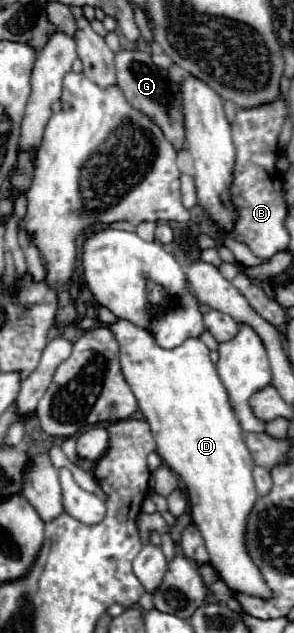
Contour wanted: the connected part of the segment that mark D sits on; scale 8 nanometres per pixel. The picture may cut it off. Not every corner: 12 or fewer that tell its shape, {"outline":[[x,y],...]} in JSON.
{"outline":[[110,326],[158,454],[232,592],[272,598],[246,548],[258,492],[200,338]]}

